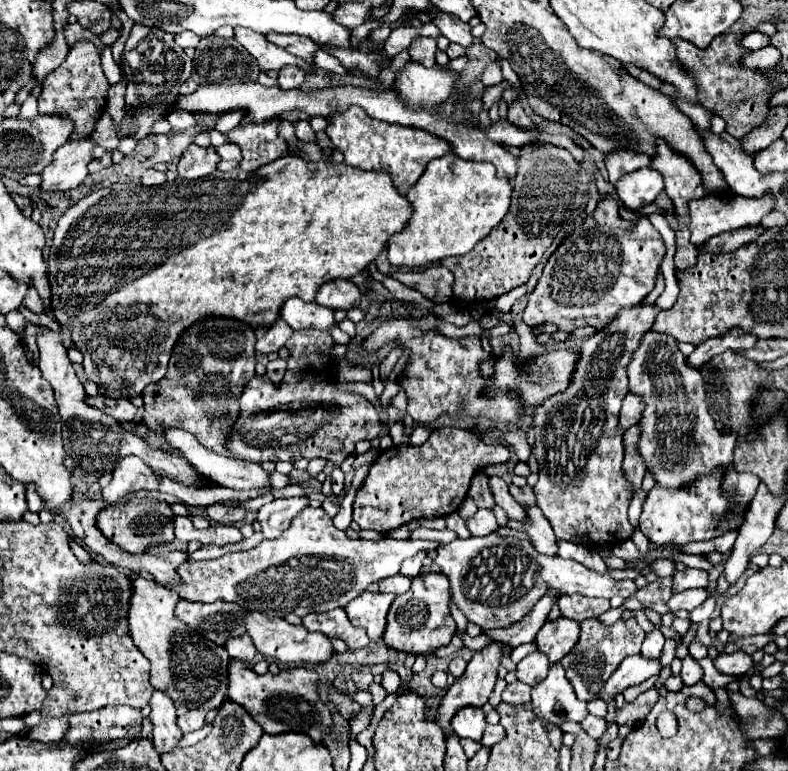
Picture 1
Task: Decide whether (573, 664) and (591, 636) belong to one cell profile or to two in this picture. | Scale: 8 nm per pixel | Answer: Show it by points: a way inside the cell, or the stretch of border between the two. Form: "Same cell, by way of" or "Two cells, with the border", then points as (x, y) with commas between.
Same cell, by way of (589, 645)

